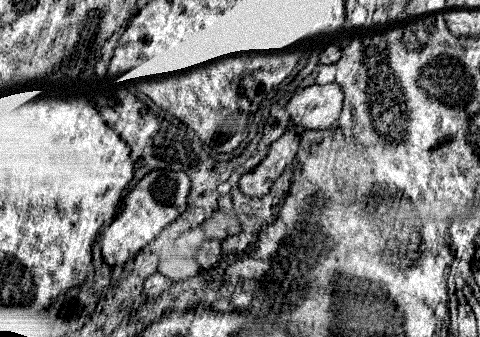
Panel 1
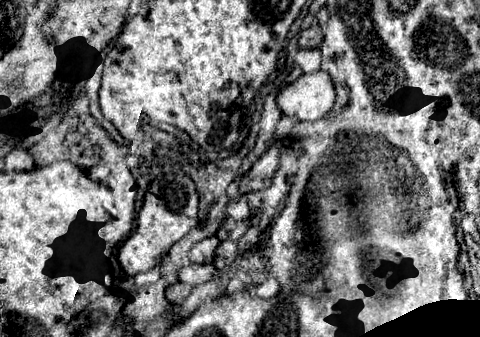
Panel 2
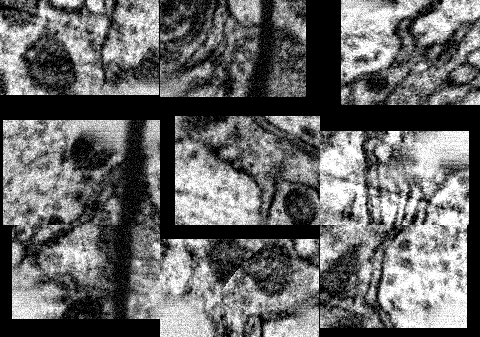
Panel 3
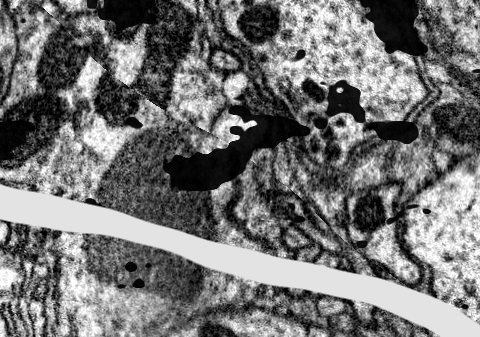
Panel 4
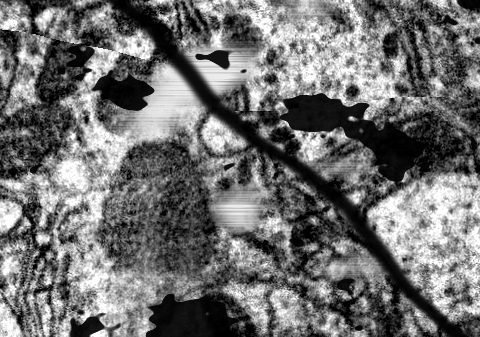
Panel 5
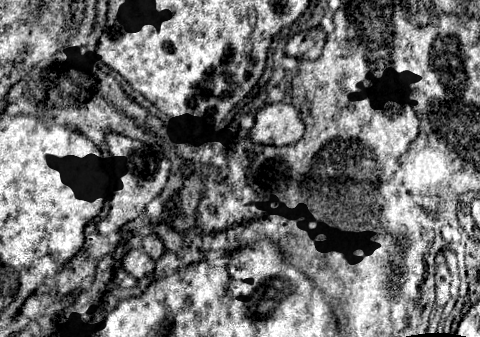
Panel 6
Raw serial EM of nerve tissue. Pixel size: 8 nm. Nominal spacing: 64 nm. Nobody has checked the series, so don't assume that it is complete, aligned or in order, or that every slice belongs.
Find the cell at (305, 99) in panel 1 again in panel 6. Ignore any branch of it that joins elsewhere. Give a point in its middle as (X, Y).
(278, 124)

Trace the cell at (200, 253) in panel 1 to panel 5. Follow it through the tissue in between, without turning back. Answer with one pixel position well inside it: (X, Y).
(314, 266)

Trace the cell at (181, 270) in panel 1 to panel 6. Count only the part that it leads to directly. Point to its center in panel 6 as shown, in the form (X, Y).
(138, 263)

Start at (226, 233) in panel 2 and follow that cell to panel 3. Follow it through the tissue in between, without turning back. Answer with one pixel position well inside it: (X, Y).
(24, 229)

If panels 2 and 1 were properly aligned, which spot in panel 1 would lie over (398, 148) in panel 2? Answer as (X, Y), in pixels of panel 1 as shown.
(395, 181)

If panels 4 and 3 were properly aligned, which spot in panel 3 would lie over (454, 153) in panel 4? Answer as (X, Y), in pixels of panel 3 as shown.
(207, 145)

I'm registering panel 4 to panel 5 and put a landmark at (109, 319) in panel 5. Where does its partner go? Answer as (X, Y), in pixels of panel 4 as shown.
(100, 331)

